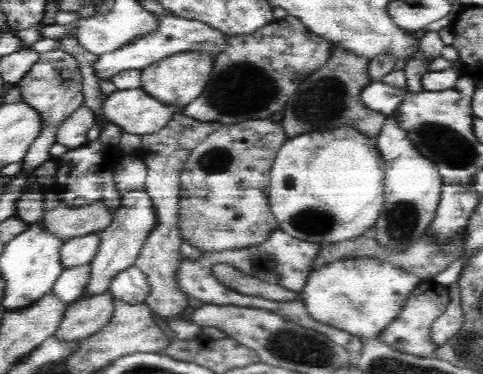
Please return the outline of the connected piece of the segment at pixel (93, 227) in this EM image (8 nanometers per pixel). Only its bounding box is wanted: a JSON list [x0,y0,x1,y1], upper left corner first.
[44,186,115,240]

